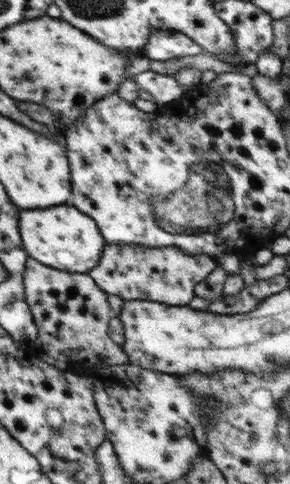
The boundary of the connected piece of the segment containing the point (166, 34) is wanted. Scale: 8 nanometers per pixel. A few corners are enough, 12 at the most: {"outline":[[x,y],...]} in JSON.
{"outline":[[175,30],[154,32],[145,53],[167,61],[204,53],[203,46]]}

